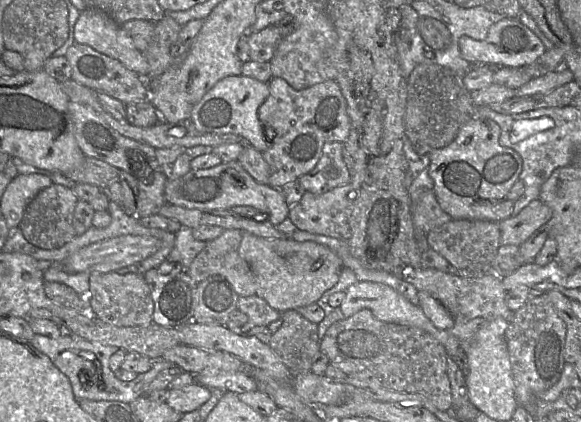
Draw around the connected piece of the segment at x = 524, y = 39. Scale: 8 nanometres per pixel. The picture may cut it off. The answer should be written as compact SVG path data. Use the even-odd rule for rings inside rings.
M504 17L491 25L484 40L463 35L460 38L460 51L462 57L472 65L524 67L534 63L546 51L546 47L539 37L517 18Z

